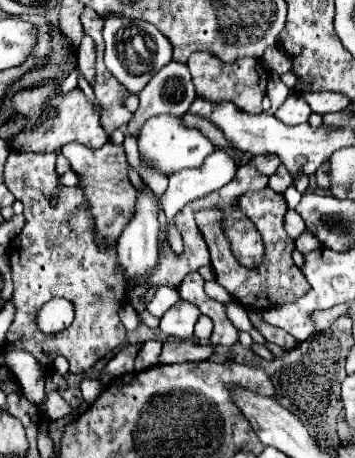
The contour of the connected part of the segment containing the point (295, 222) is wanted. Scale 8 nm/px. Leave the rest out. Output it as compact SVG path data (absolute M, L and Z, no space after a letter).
M288 210L284 217L284 228L292 239L298 239L306 226L302 217L295 210Z

